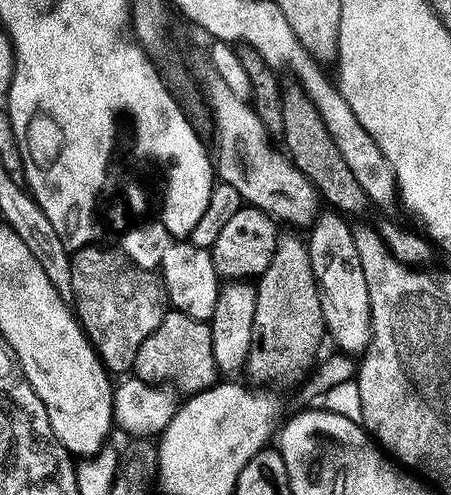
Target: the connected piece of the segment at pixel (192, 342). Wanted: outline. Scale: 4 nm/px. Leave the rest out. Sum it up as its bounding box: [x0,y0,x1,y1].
[130,310,218,394]

